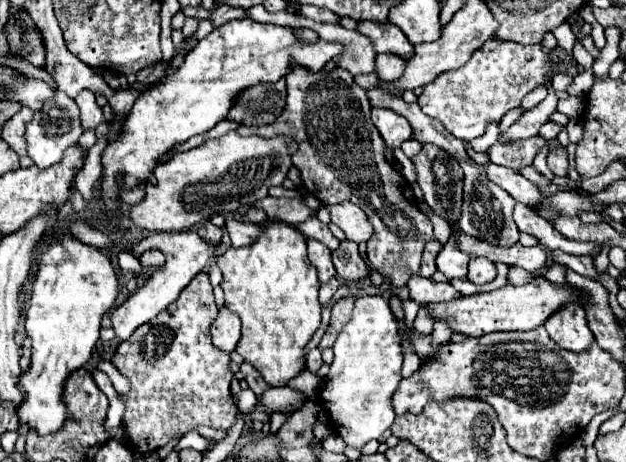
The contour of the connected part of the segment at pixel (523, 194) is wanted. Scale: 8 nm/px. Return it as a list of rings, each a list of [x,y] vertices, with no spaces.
[[[486,163],[482,167],[490,181],[498,183],[516,201],[520,201],[524,205],[536,205],[536,201],[540,201],[544,197],[534,183],[530,183],[528,179],[524,179],[518,171],[514,171],[510,167],[502,167],[502,165],[494,165],[494,163]]]

